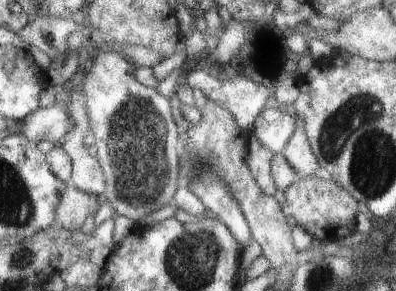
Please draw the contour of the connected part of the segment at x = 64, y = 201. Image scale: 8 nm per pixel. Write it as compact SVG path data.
M67 186L61 195L61 203L57 207L56 225L75 231L83 227L87 217L95 215L101 204L97 203L95 194L81 191L77 187Z

